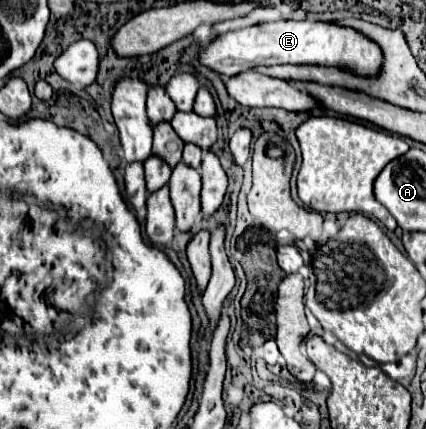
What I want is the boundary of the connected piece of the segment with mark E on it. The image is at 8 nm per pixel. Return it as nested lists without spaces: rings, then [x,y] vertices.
[[[273,21],[259,23],[243,29],[233,29],[217,35],[213,41],[199,49],[199,63],[219,73],[221,79],[249,71],[257,65],[283,65],[283,63],[311,63],[311,65],[337,65],[353,69],[353,73],[373,75],[381,69],[381,49],[361,37],[361,33],[321,21]]]

